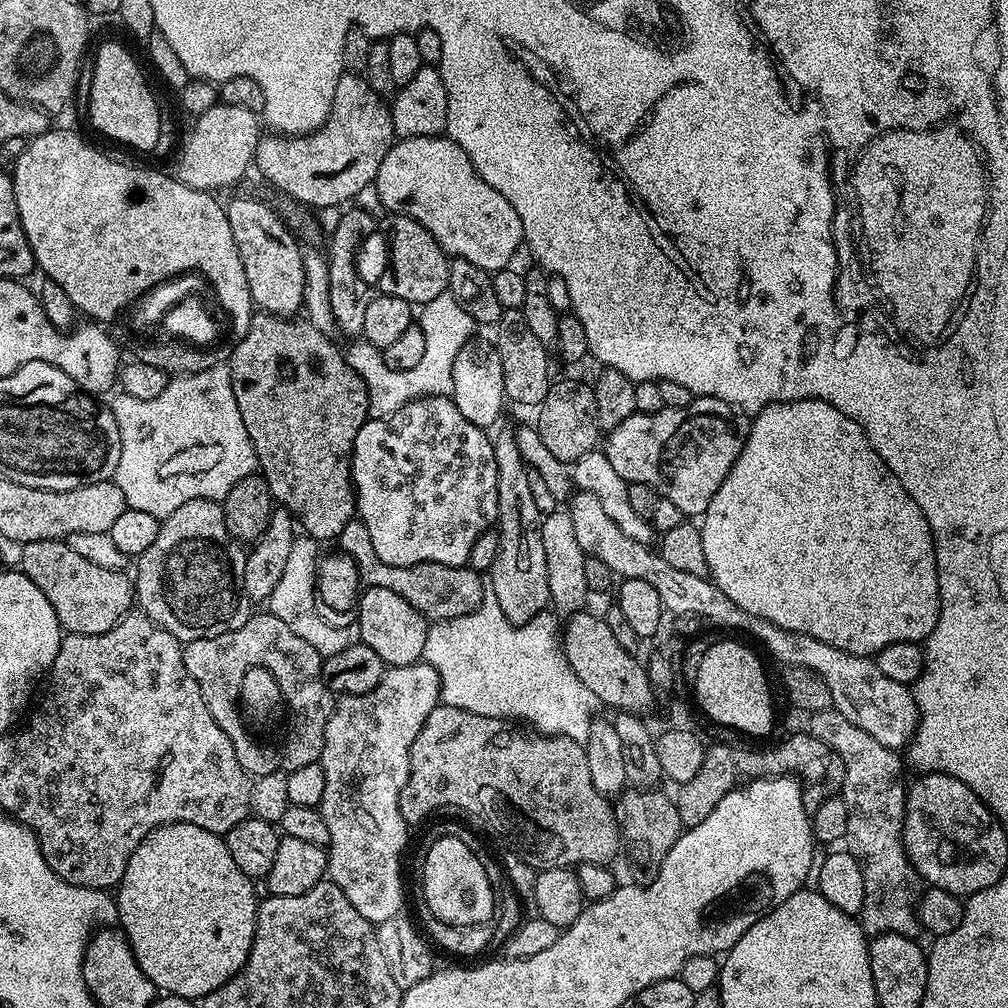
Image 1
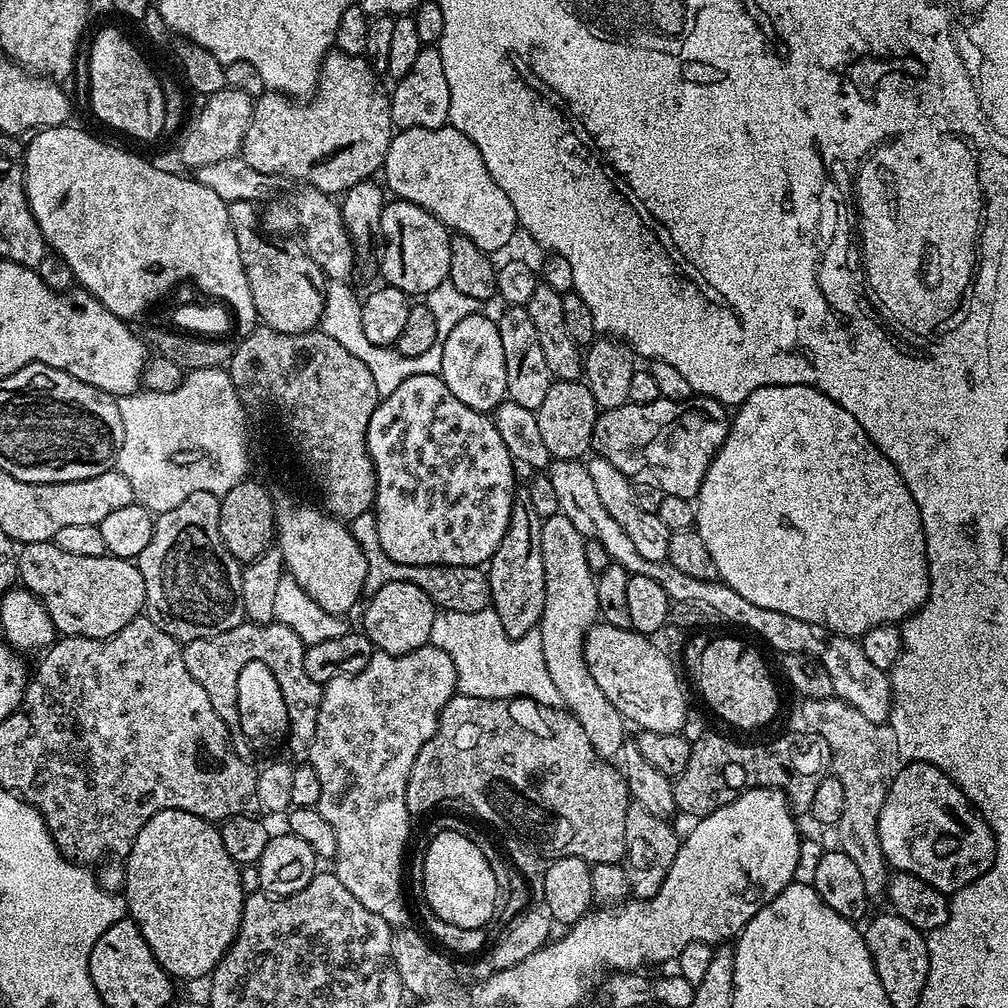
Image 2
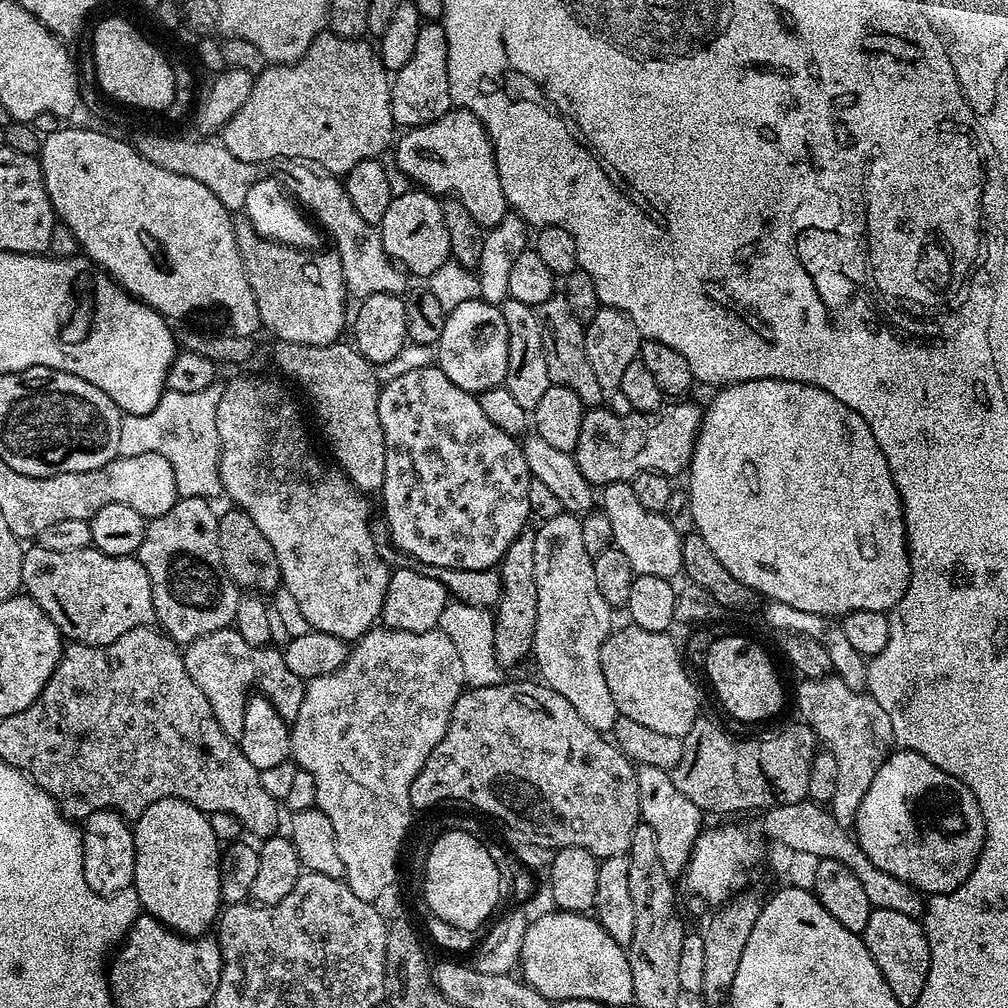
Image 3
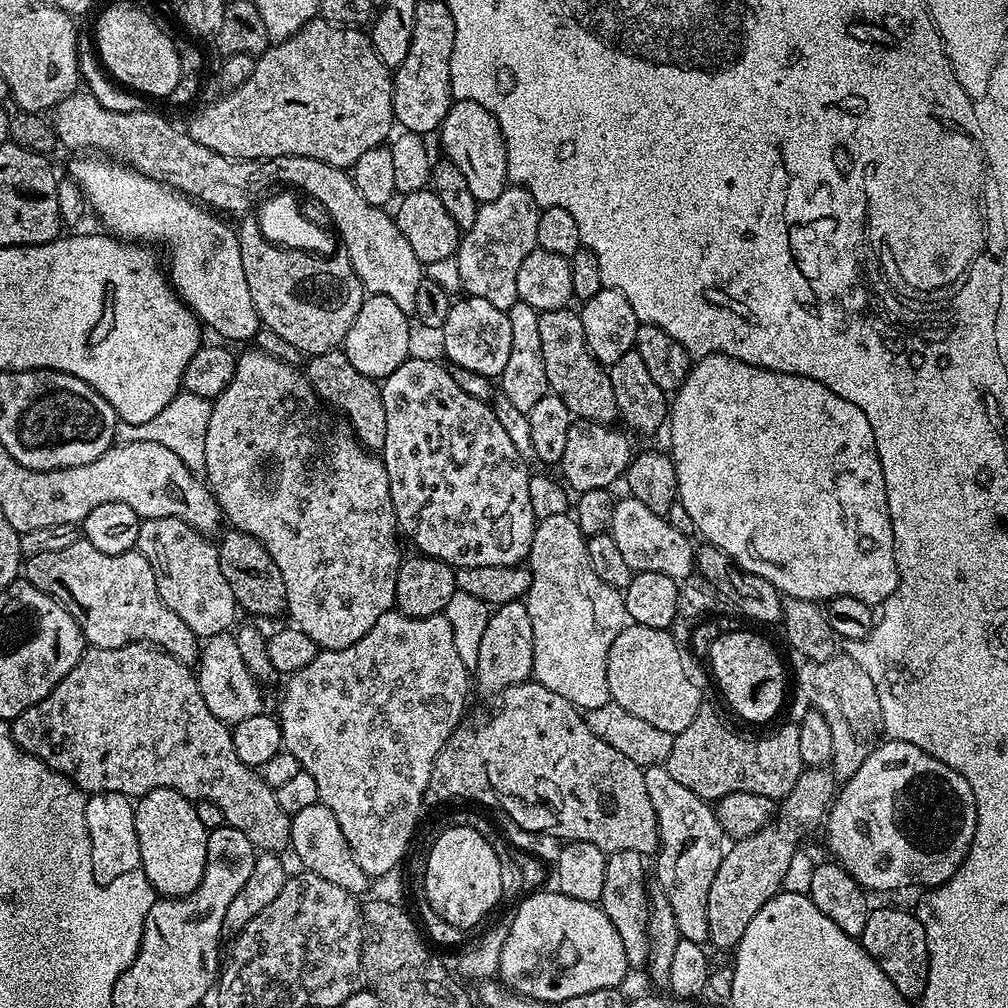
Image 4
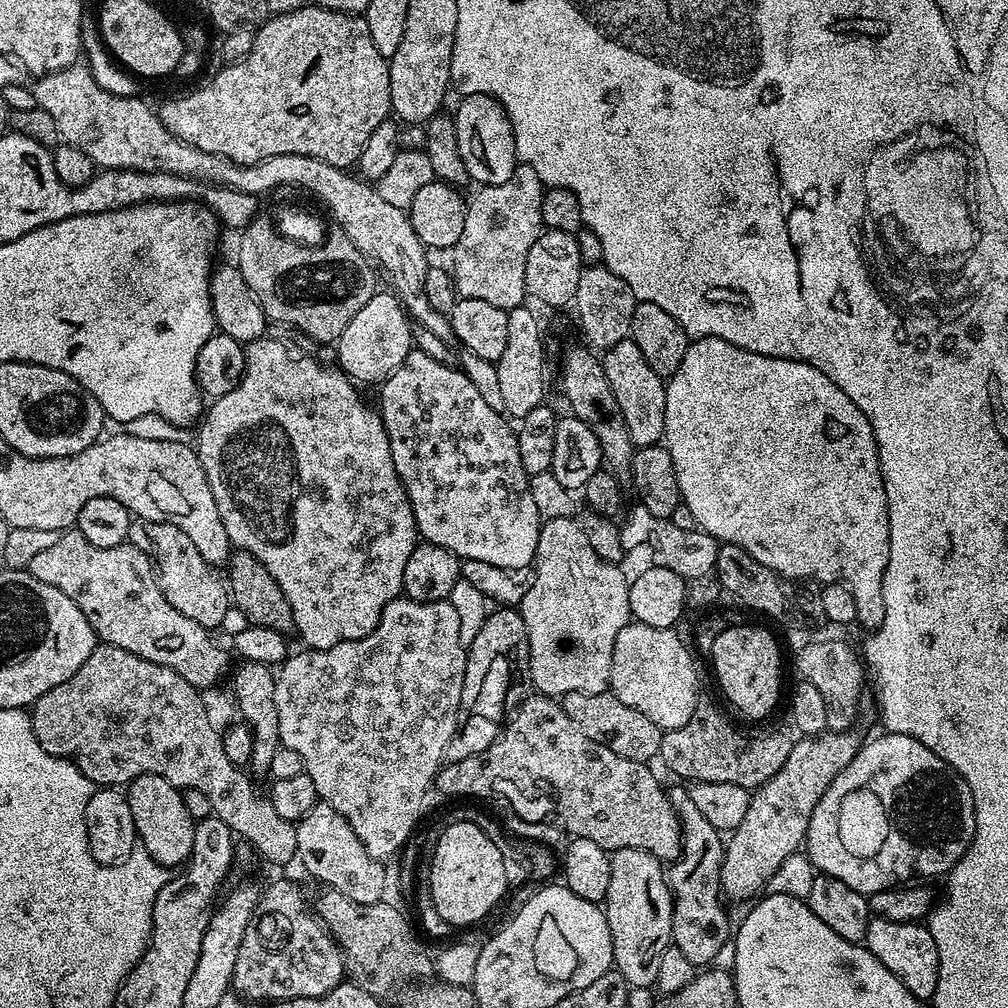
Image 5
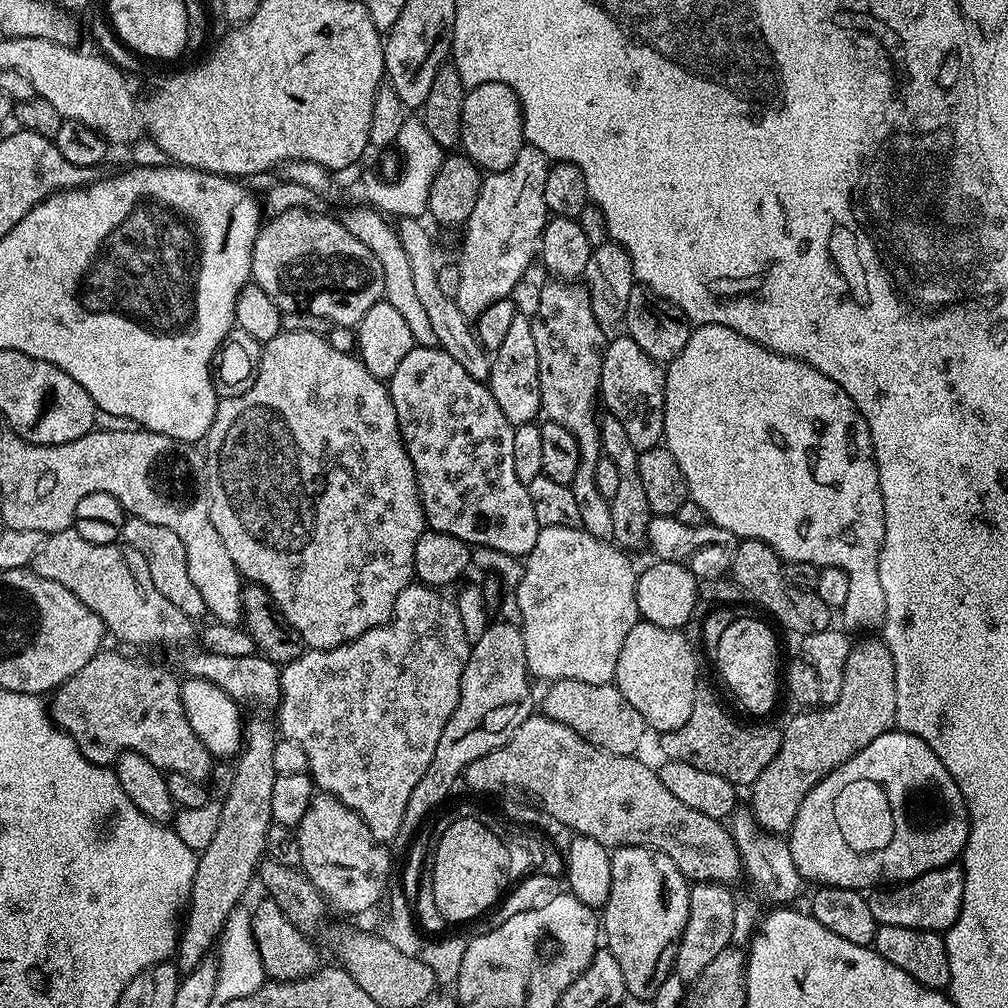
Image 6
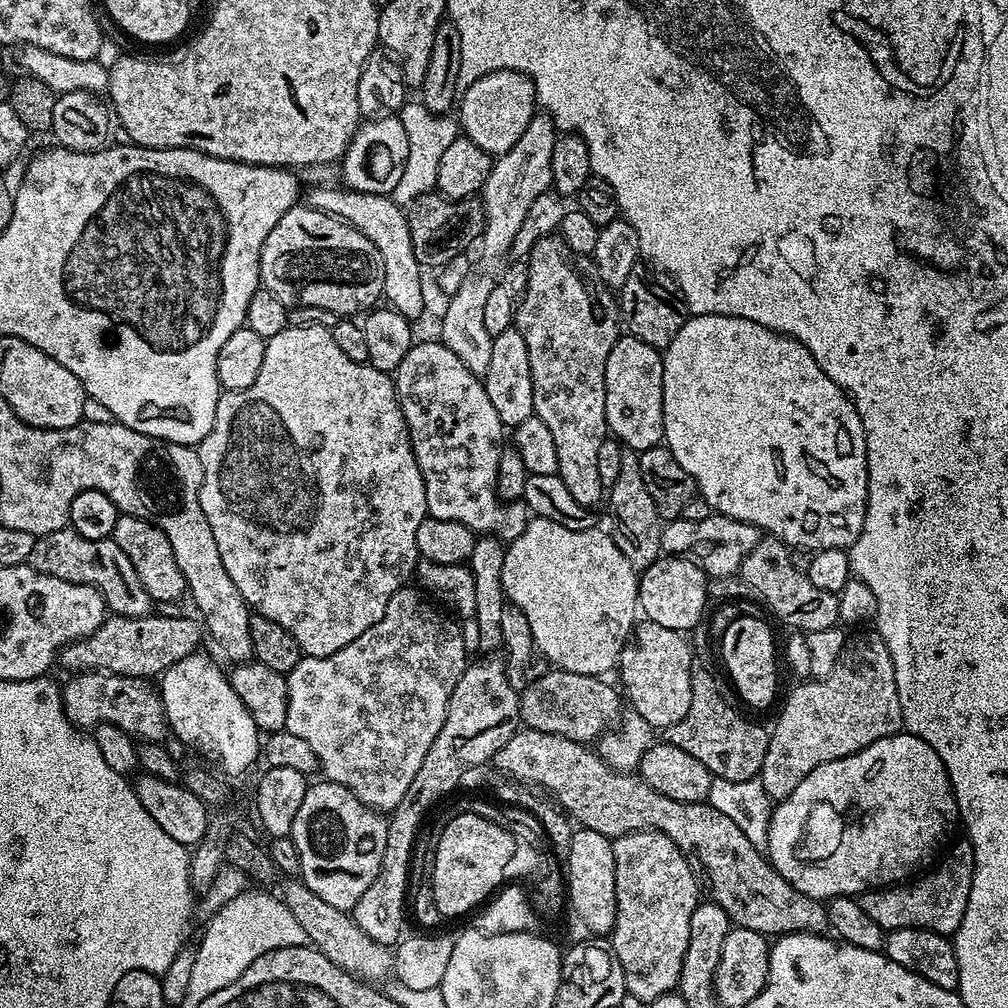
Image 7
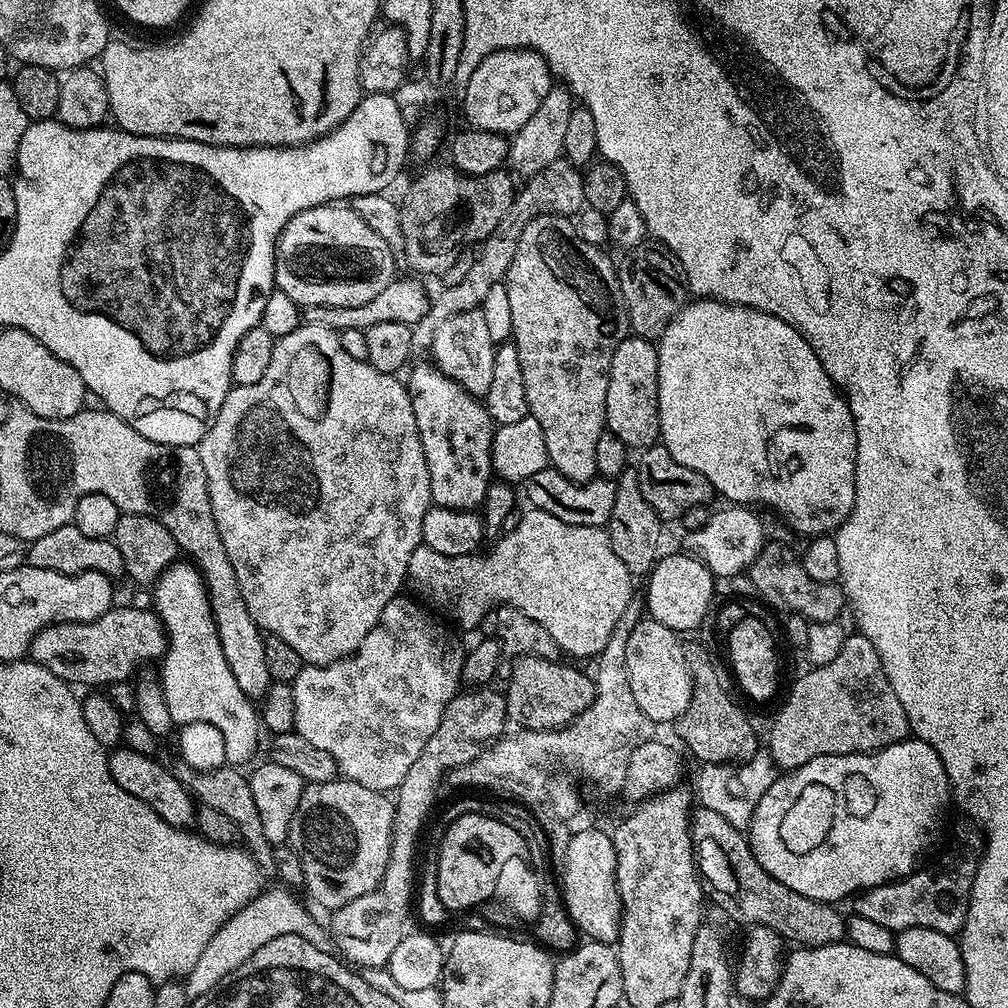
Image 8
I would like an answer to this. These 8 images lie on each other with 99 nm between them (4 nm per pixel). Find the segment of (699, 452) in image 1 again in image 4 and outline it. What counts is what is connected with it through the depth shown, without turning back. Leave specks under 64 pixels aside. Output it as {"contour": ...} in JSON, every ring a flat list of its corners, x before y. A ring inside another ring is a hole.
{"contour":[[573,419,570,435,566,438,566,450,558,465,559,471,564,471,563,479,573,493,581,494,599,488,611,489,612,483,627,473,628,464,634,455,634,447,632,448,631,442,628,441,629,433,624,432,619,432,616,426]]}

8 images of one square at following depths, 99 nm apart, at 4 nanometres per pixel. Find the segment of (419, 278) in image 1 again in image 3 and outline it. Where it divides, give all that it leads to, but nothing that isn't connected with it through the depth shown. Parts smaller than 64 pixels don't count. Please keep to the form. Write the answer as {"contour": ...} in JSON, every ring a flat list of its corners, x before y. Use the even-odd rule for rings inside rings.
{"contour":[[411,190,401,196,393,196,390,210,386,210,386,218,382,218,378,231,386,254,413,277,429,278,450,260,450,230,446,230,440,200,427,190]]}

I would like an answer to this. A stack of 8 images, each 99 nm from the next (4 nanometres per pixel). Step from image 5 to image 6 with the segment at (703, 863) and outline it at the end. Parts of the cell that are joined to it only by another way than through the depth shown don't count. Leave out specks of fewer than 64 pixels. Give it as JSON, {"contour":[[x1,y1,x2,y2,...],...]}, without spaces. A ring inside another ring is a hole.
{"contour":[[696,882,689,887,690,910,680,942,676,945,675,975,685,982,698,980,702,970,710,966,710,961,717,954,722,954,733,943,732,936,736,932,736,913,738,905,732,897,733,889,727,884]]}

